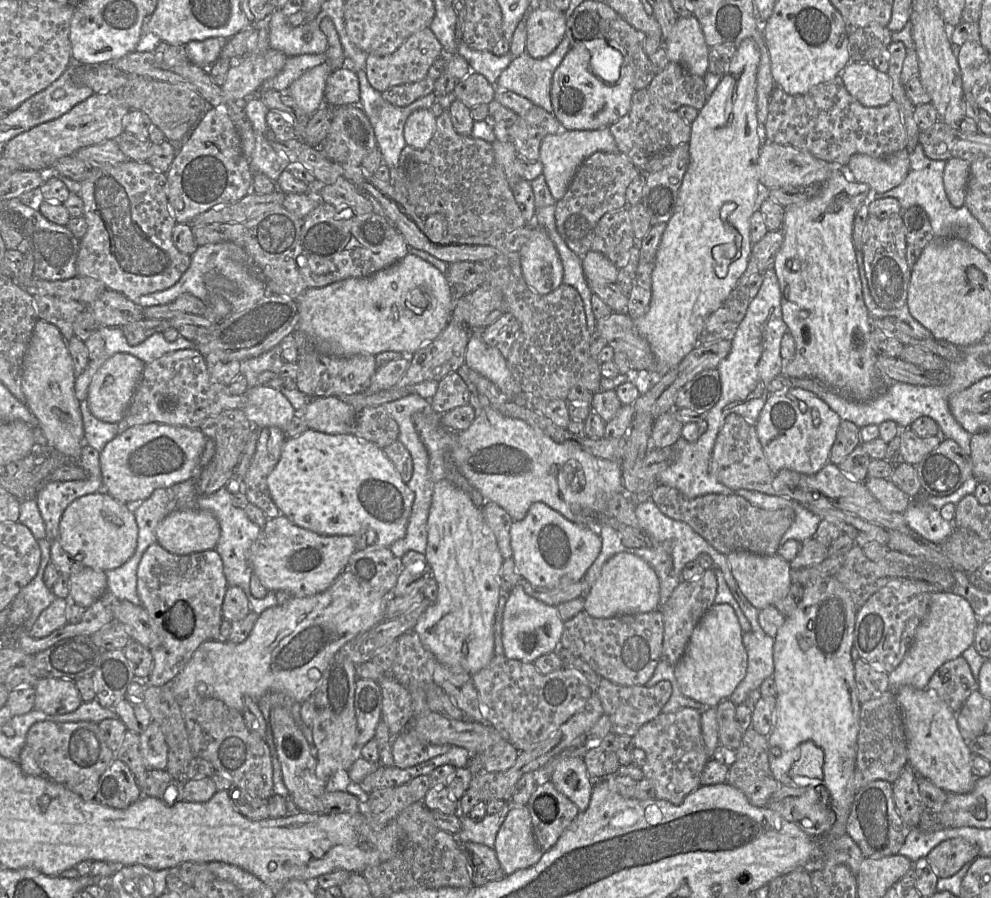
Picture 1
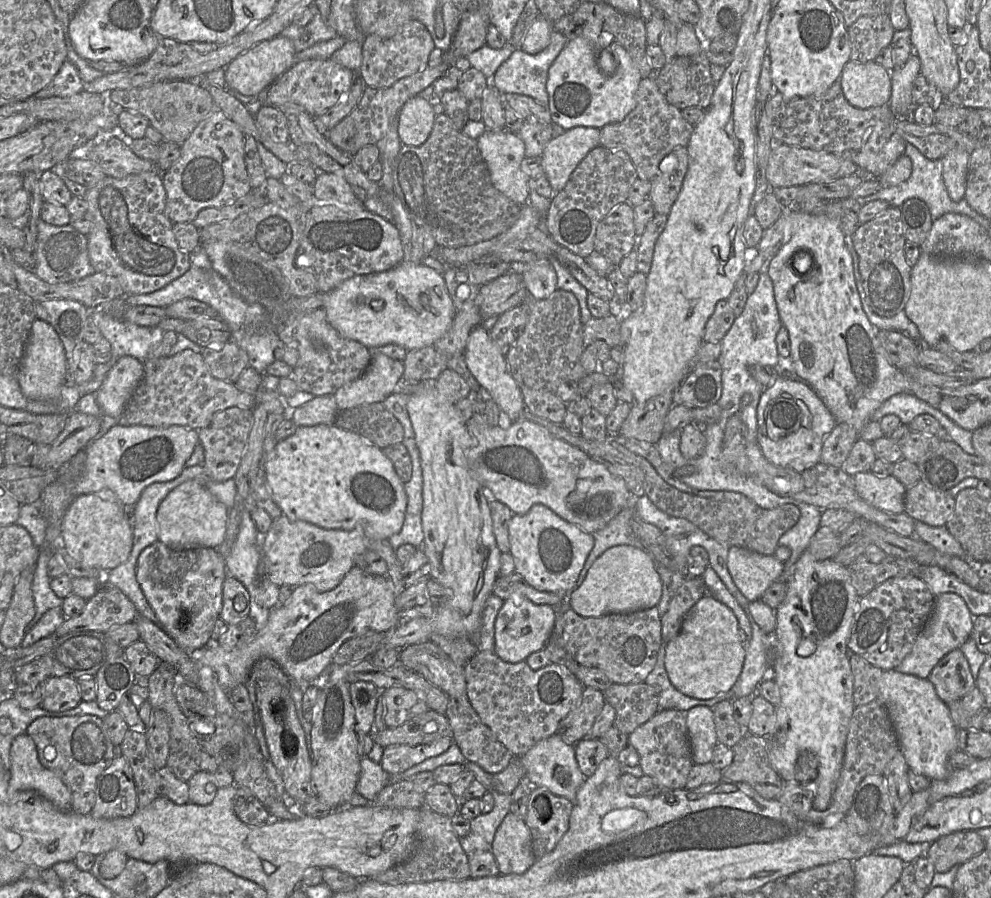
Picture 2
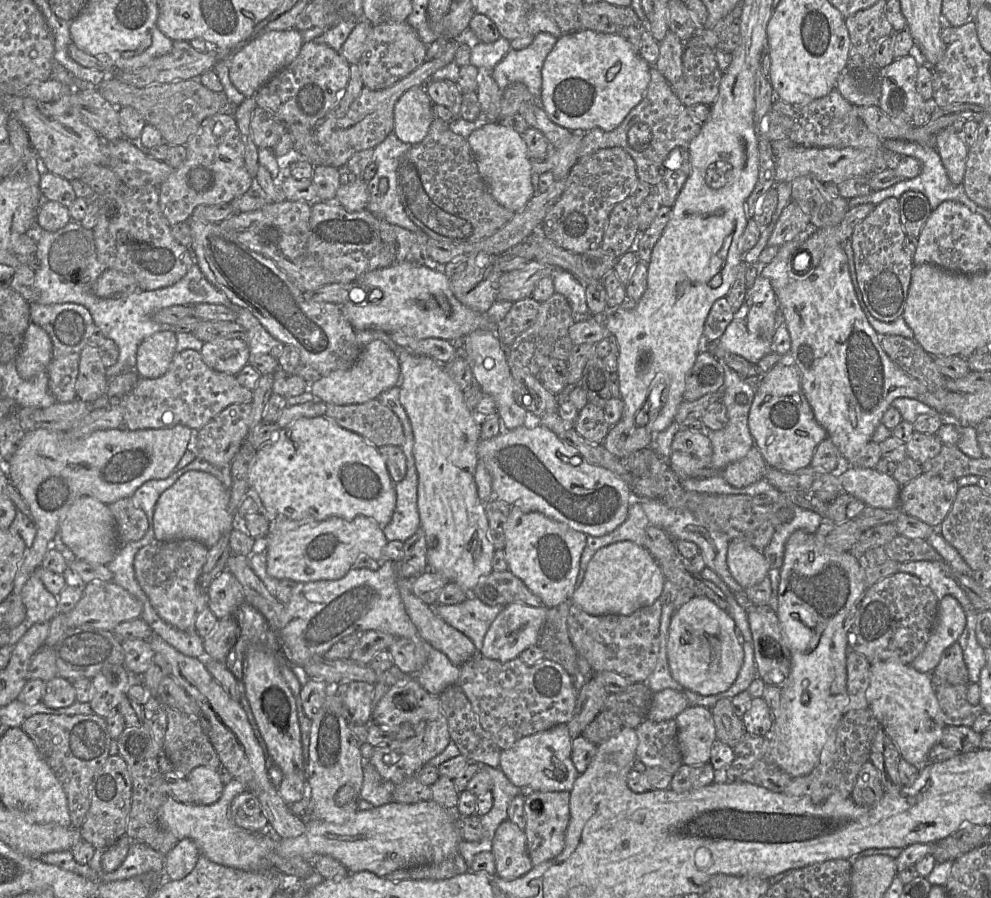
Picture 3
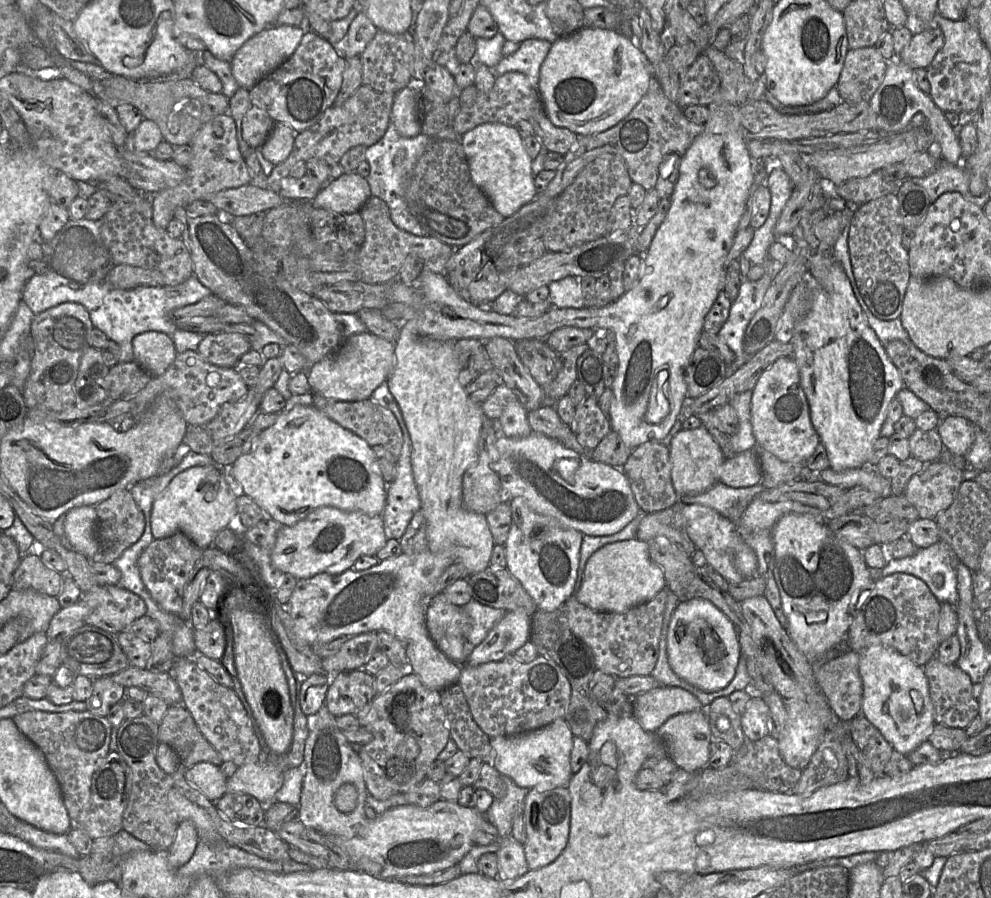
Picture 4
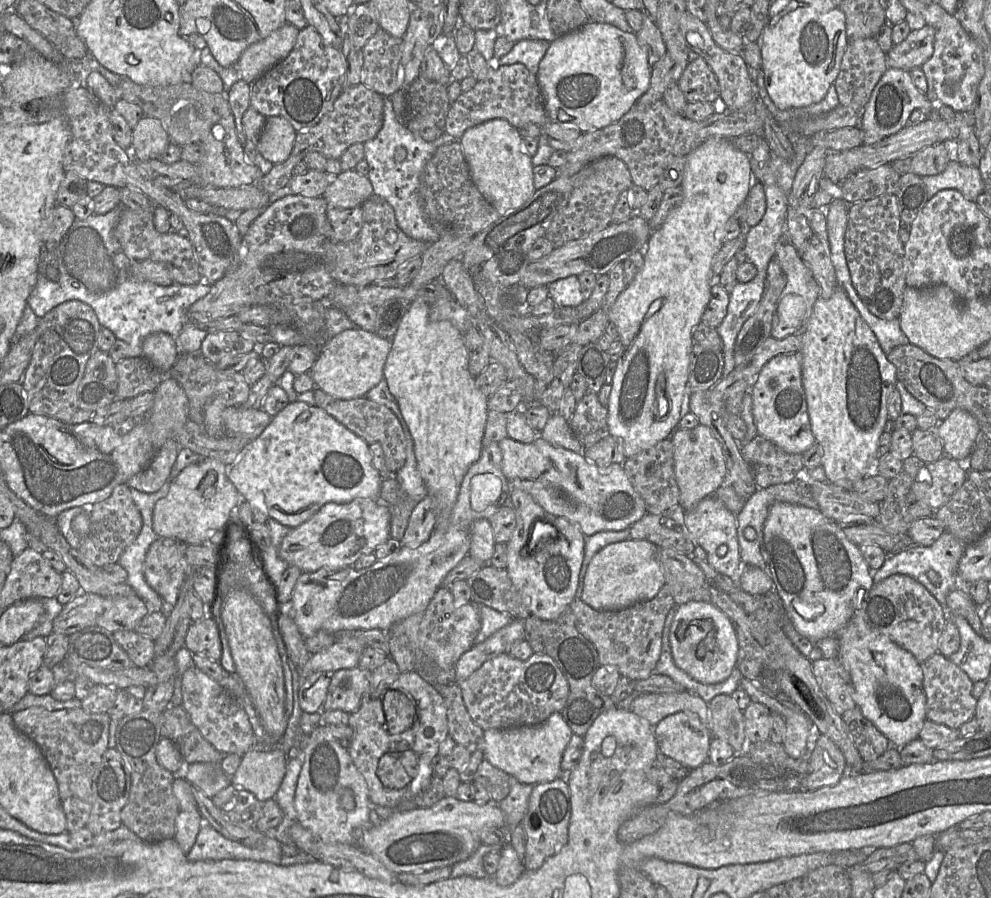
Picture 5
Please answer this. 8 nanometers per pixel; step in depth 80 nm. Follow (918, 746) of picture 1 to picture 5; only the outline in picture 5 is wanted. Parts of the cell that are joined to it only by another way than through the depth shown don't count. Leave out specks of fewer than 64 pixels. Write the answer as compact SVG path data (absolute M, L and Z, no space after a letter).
M856 613L836 637L839 642L837 658L851 676L853 699L863 716L898 749L917 739L927 720L921 664L913 654L870 627Z

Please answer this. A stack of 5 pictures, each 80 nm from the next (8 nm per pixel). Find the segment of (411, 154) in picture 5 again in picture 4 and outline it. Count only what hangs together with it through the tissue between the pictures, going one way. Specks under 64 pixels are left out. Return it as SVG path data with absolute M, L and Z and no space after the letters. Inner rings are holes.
M390 122L384 136L374 145L366 148L366 161L370 165L370 173L367 176L367 182L370 187L371 195L382 199L388 206L390 218L395 226L399 229L409 232L415 236L426 236L425 231L410 213L407 200L406 190L408 179L419 158L424 153L426 147L436 140L461 140L462 135L456 133L454 129L448 125L442 129L435 137L429 137L424 134L419 134L412 138L402 137L396 130L392 122ZM400 151L405 151L405 159L401 164L395 164L394 159Z

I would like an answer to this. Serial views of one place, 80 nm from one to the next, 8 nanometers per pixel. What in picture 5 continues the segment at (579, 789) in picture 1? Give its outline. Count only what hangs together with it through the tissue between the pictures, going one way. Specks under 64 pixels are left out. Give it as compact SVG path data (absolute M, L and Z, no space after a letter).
M560 712L552 713L544 722L536 725L523 725L509 728L491 728L484 730L484 759L494 767L523 784L537 785L552 782L564 776L561 770L563 753L574 733L563 719Z

